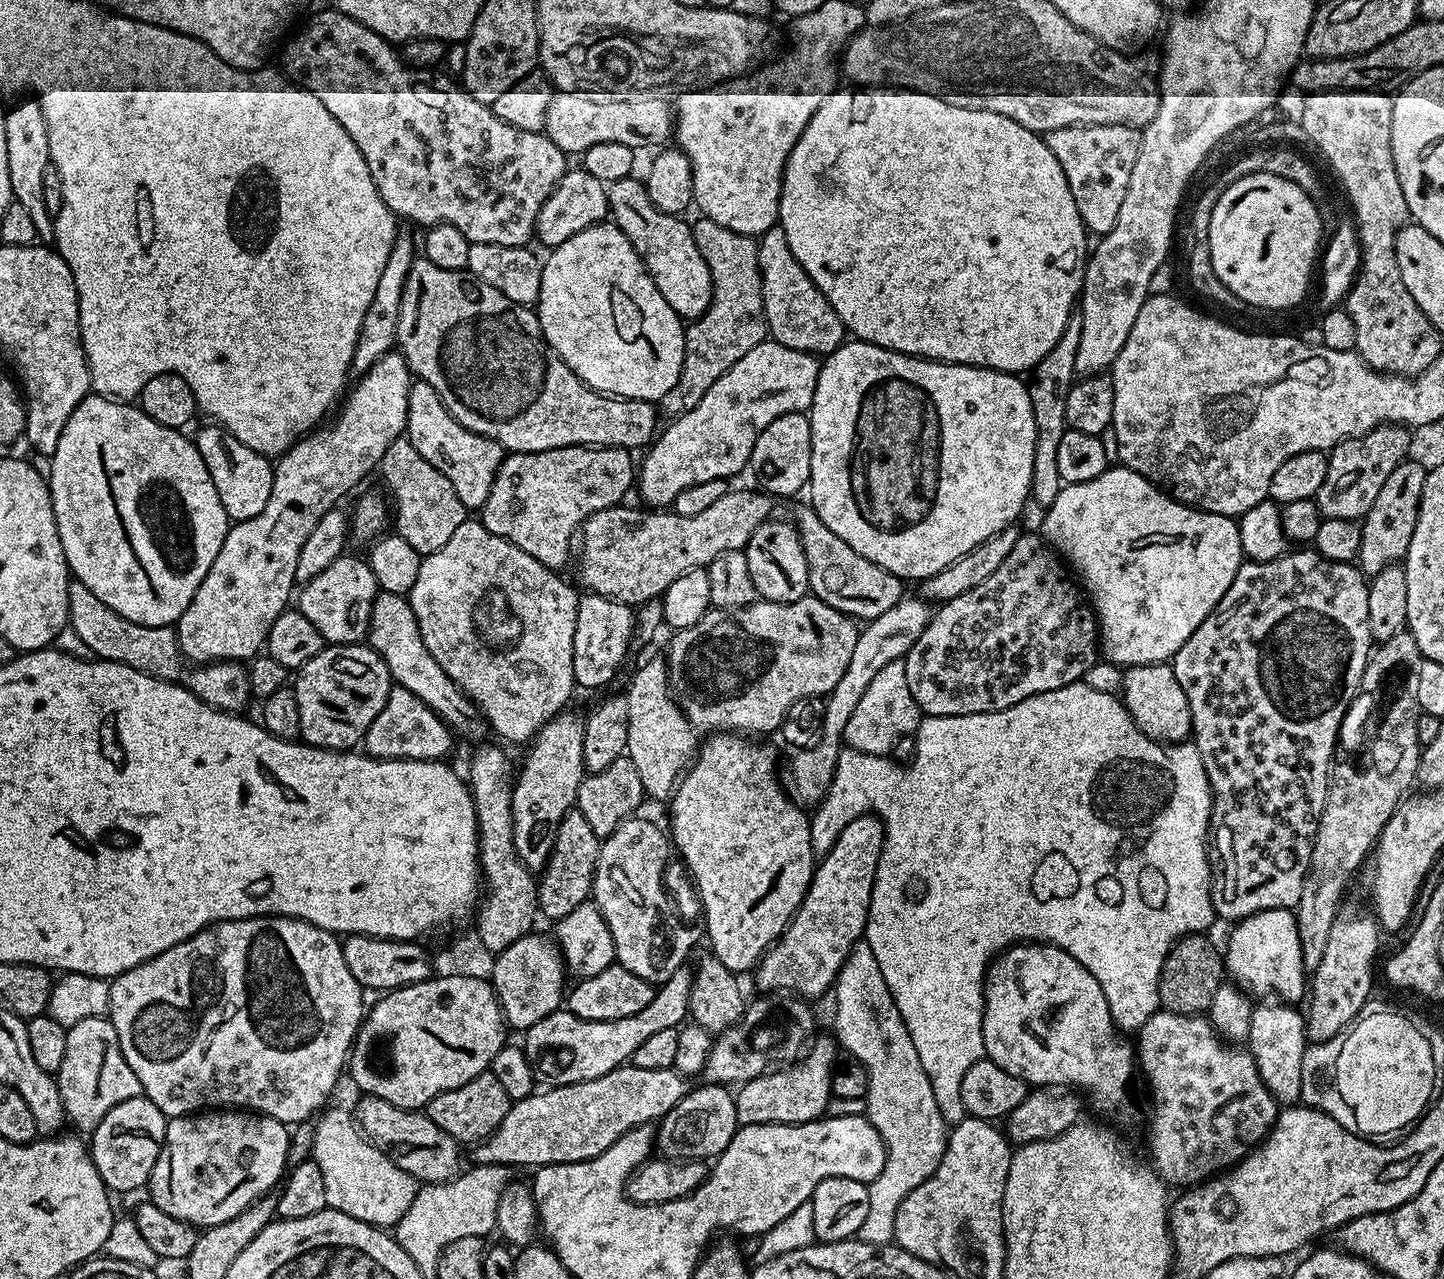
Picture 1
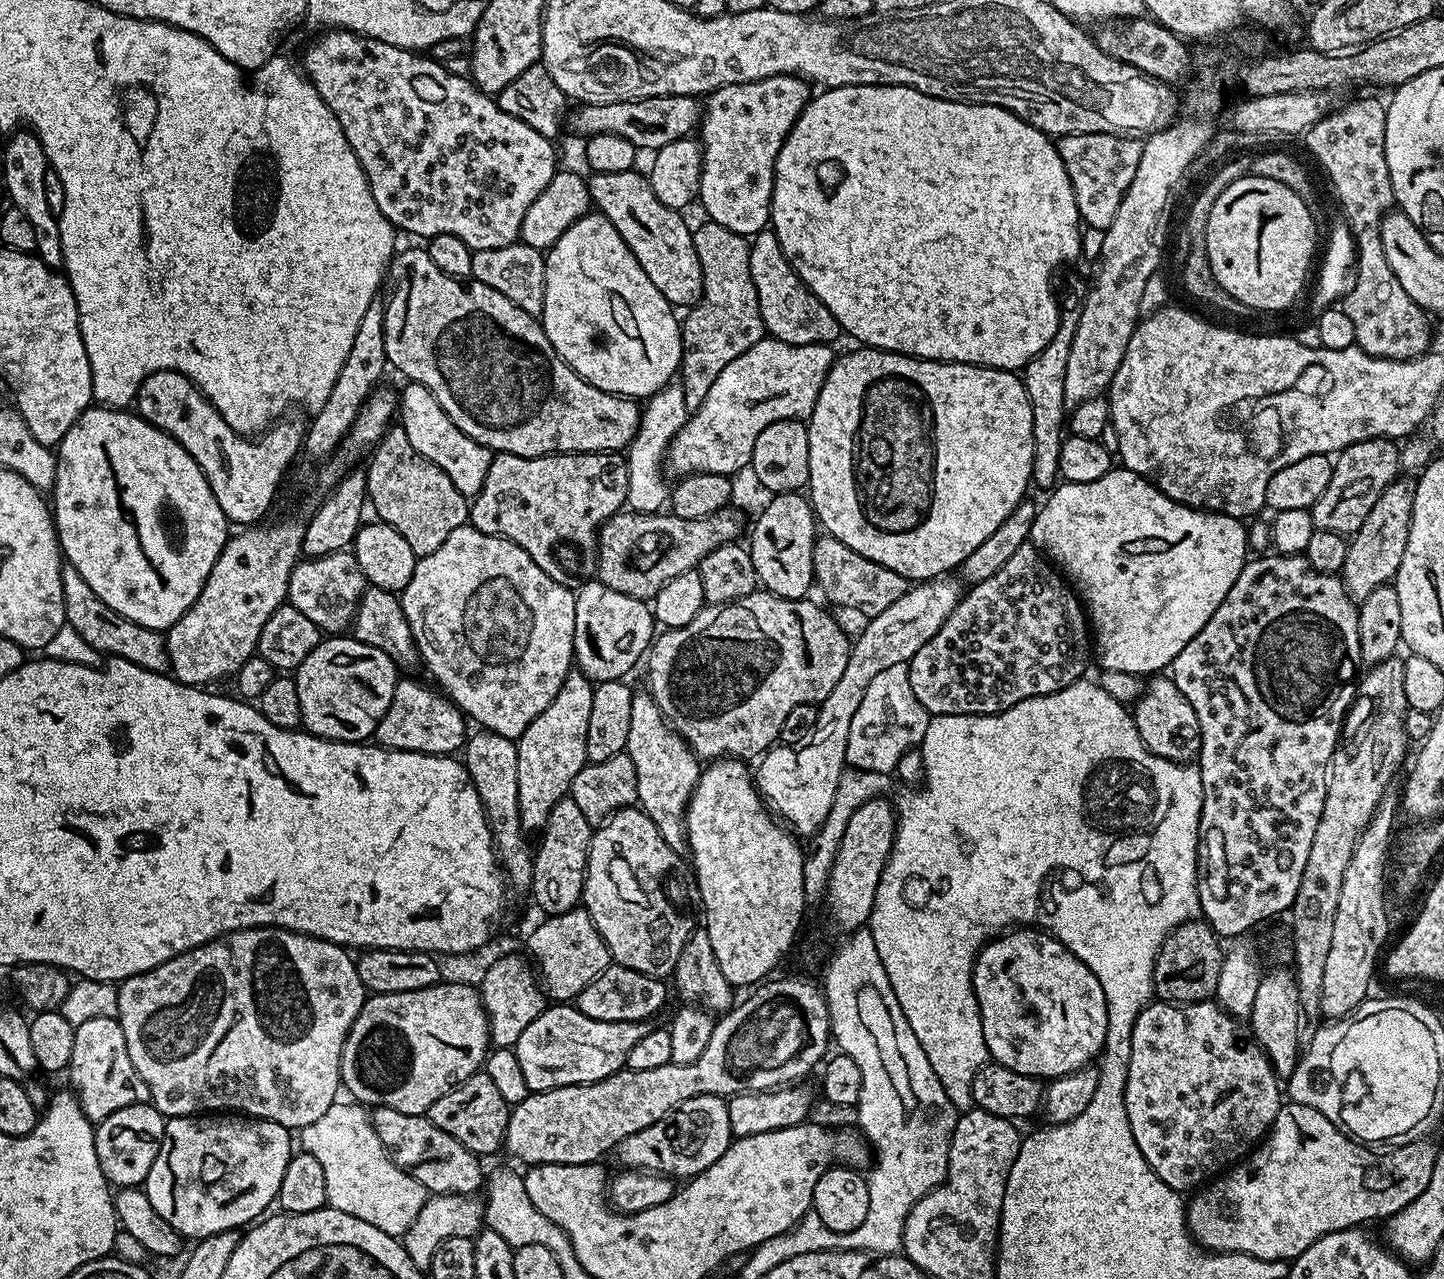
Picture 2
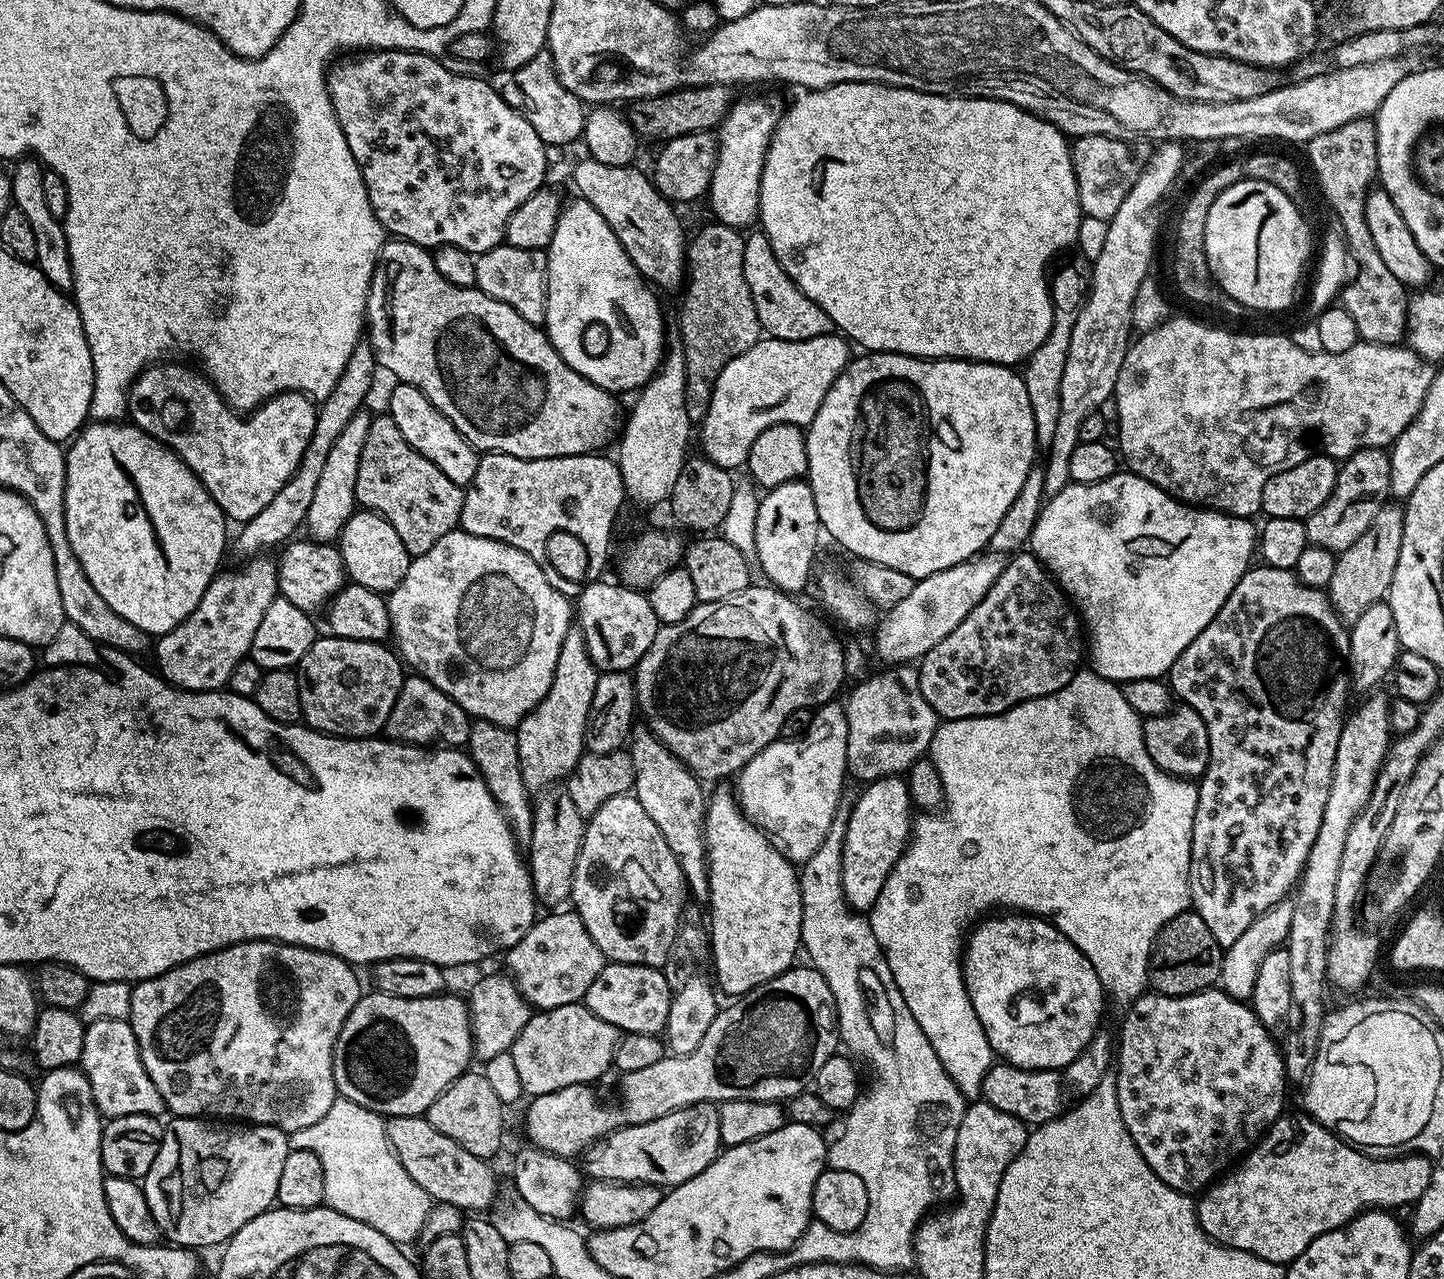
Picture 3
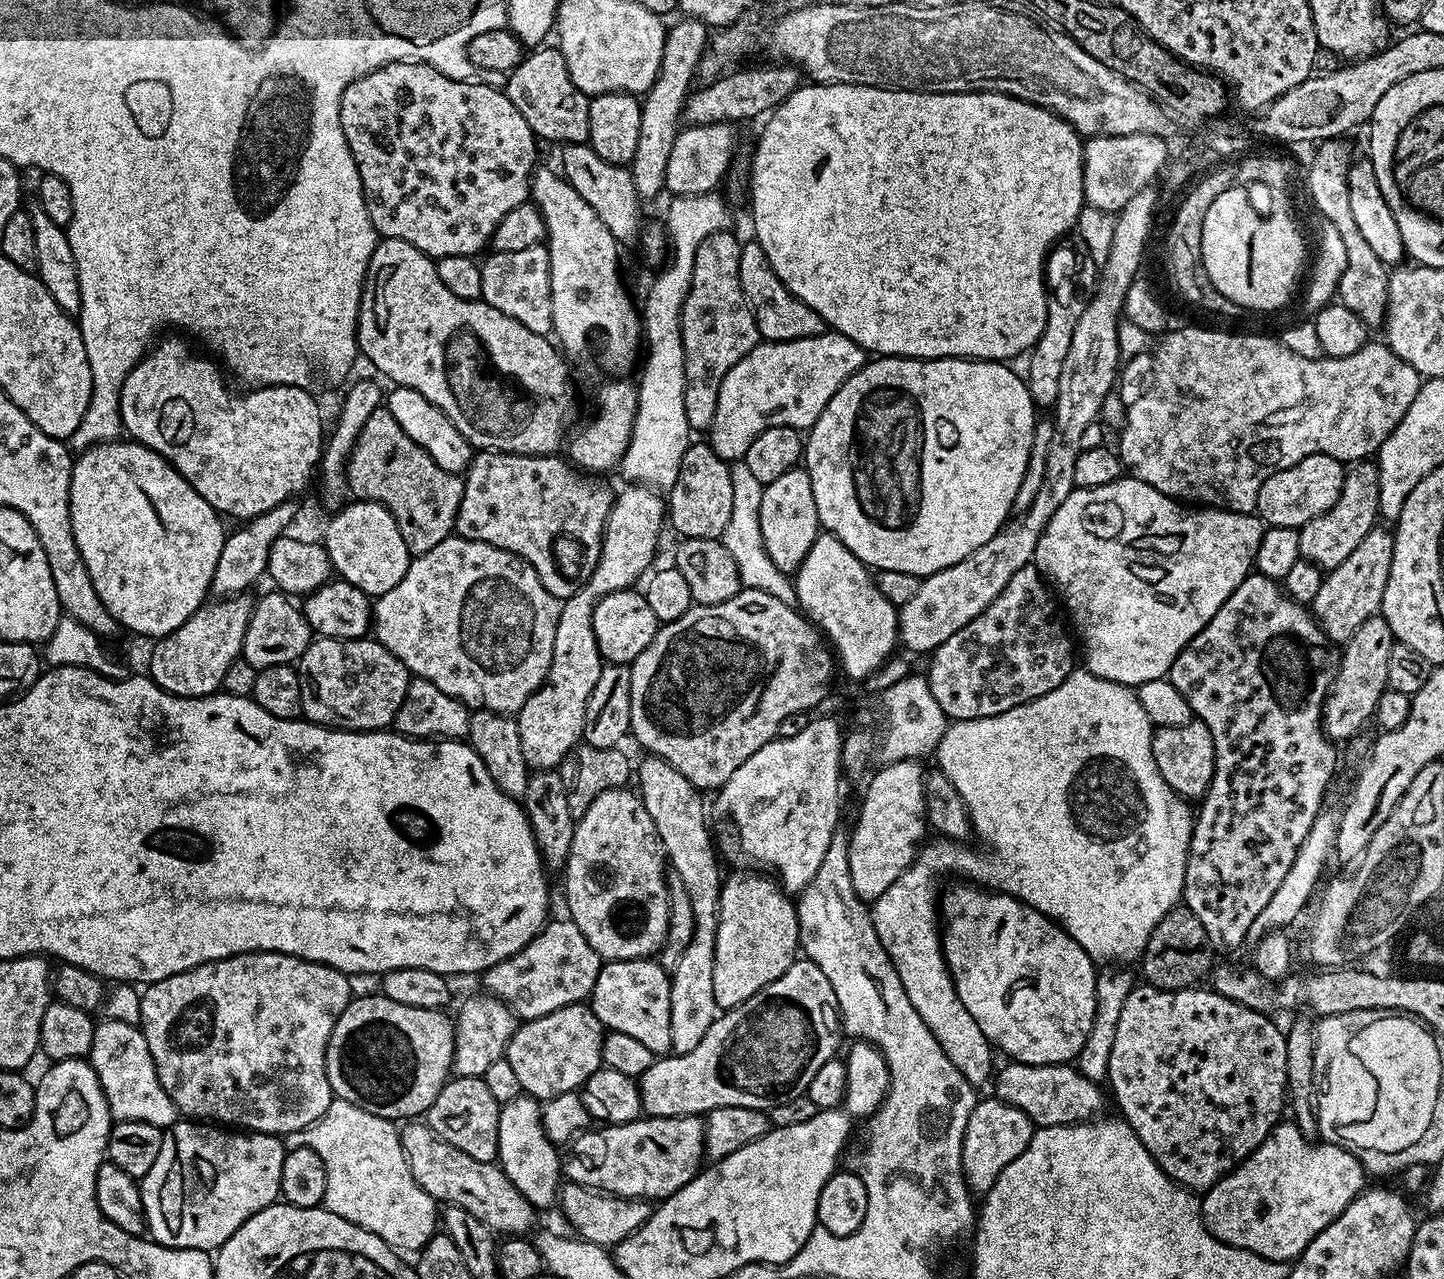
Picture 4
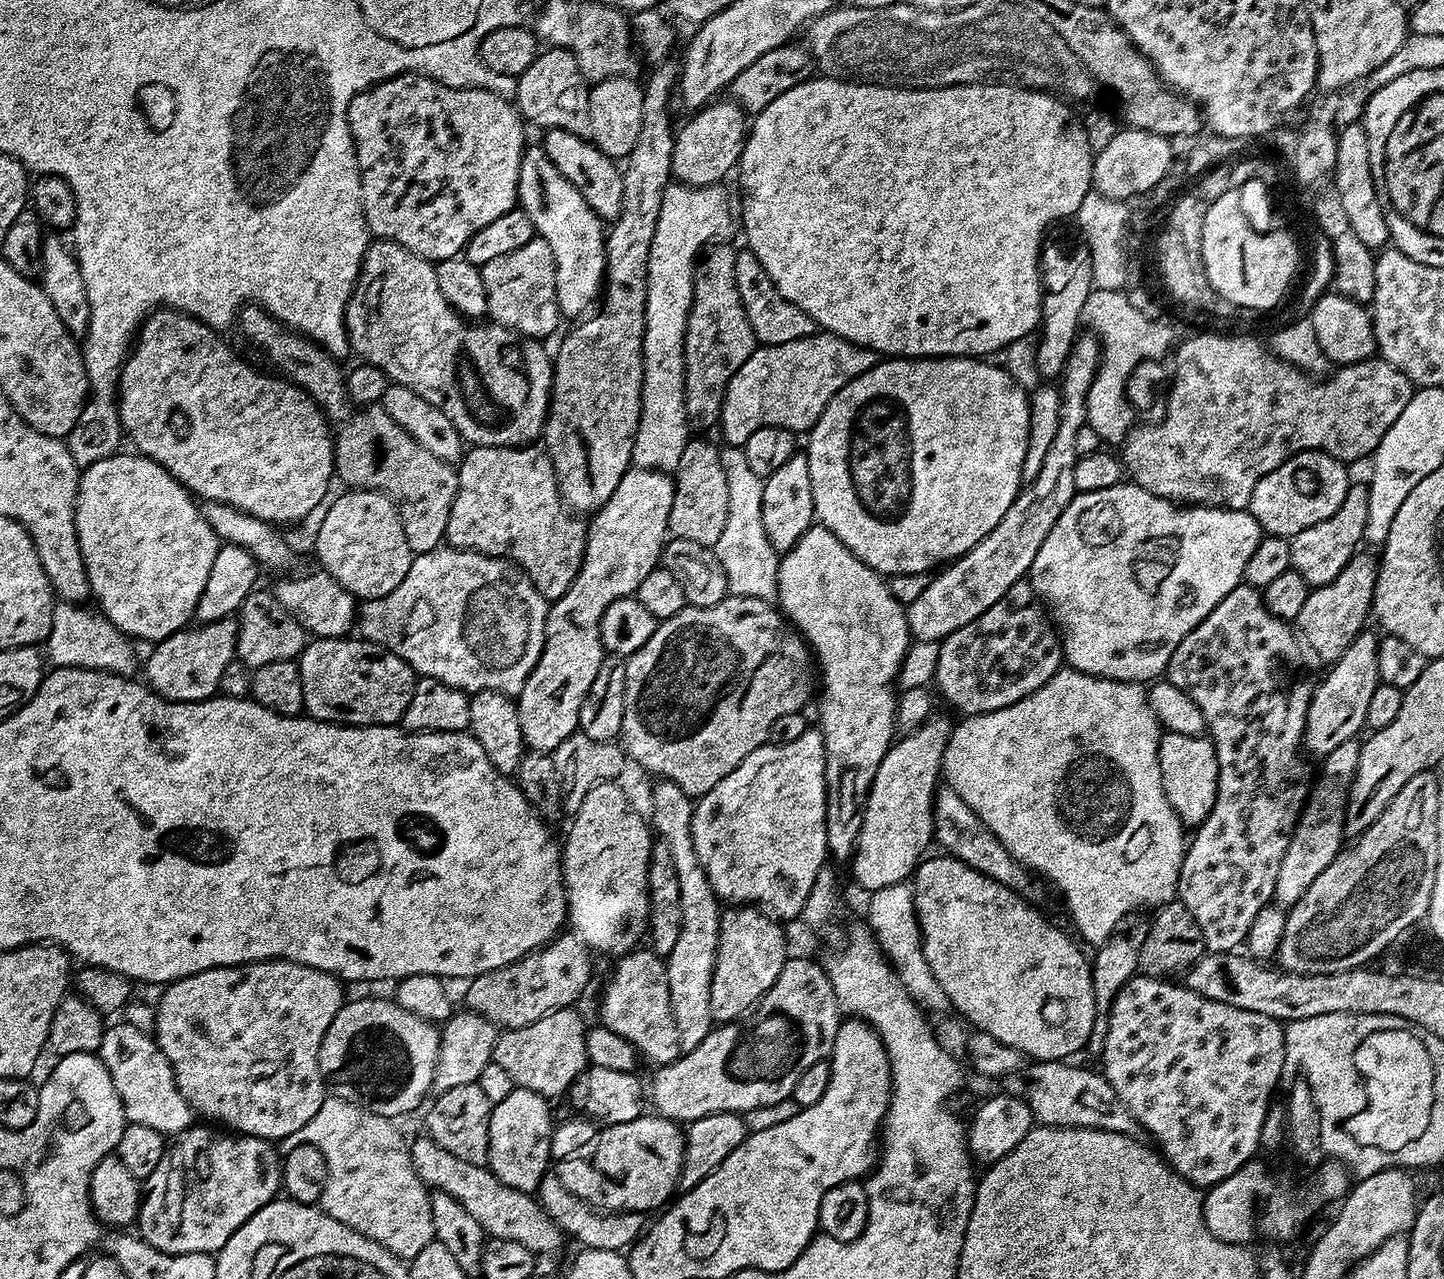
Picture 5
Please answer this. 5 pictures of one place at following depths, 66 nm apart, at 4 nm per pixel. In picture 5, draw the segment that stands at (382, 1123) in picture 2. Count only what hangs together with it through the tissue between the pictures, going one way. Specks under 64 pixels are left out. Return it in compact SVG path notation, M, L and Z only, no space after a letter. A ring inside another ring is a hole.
M421 1134L416 1141L413 1139L410 1151L412 1165L420 1181L429 1189L450 1194L450 1198L466 1206L466 1211L478 1218L489 1237L518 1242L540 1258L554 1255L566 1243L564 1233L548 1217L539 1199L535 1195L506 1186L506 1182L498 1179L491 1168L474 1166L474 1162L466 1162L450 1154L450 1150L442 1150L442 1146L438 1146L438 1142L434 1142L427 1134Z

